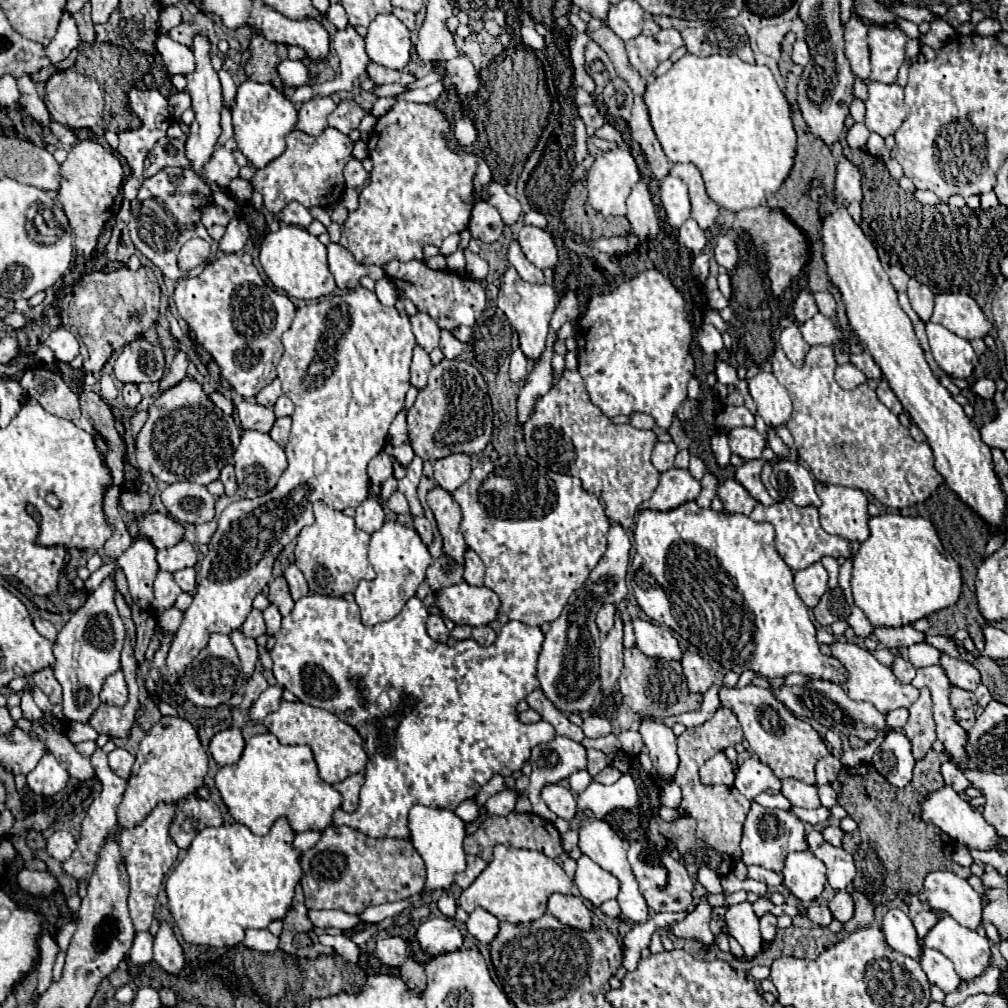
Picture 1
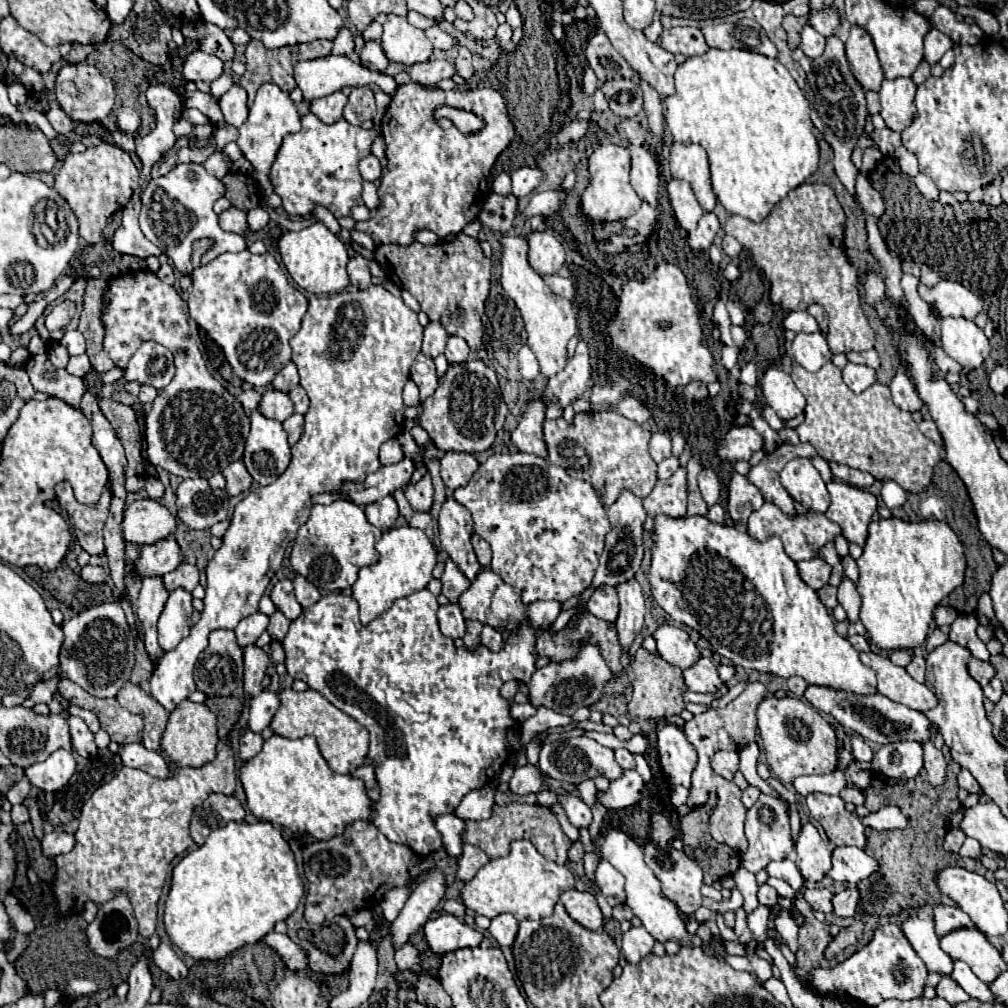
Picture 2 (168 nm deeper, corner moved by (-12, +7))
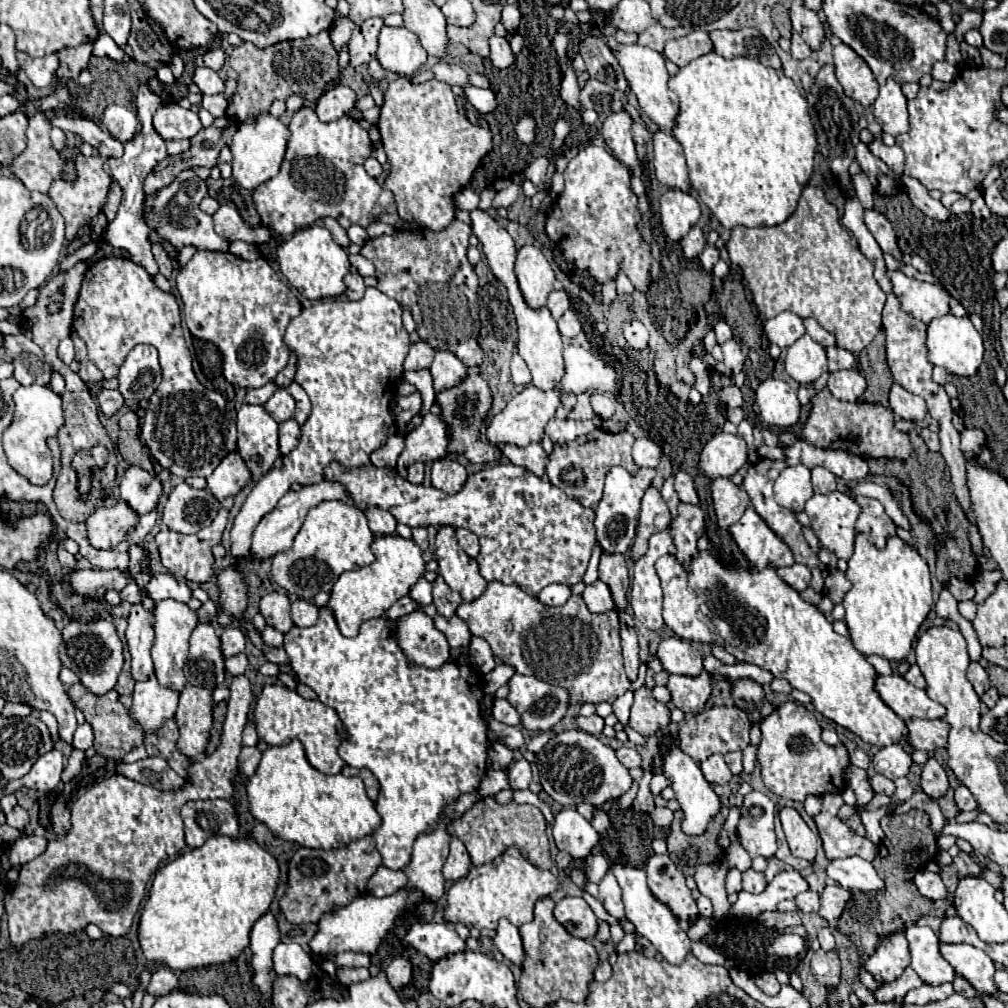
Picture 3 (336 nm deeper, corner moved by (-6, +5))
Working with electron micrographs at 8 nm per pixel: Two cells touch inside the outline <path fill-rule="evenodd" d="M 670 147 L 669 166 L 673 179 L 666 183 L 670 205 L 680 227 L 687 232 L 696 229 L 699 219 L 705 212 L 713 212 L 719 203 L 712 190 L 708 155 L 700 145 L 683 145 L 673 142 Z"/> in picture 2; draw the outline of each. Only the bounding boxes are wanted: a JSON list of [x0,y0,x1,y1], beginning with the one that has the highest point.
[[669,142,719,212],[666,178,705,232]]

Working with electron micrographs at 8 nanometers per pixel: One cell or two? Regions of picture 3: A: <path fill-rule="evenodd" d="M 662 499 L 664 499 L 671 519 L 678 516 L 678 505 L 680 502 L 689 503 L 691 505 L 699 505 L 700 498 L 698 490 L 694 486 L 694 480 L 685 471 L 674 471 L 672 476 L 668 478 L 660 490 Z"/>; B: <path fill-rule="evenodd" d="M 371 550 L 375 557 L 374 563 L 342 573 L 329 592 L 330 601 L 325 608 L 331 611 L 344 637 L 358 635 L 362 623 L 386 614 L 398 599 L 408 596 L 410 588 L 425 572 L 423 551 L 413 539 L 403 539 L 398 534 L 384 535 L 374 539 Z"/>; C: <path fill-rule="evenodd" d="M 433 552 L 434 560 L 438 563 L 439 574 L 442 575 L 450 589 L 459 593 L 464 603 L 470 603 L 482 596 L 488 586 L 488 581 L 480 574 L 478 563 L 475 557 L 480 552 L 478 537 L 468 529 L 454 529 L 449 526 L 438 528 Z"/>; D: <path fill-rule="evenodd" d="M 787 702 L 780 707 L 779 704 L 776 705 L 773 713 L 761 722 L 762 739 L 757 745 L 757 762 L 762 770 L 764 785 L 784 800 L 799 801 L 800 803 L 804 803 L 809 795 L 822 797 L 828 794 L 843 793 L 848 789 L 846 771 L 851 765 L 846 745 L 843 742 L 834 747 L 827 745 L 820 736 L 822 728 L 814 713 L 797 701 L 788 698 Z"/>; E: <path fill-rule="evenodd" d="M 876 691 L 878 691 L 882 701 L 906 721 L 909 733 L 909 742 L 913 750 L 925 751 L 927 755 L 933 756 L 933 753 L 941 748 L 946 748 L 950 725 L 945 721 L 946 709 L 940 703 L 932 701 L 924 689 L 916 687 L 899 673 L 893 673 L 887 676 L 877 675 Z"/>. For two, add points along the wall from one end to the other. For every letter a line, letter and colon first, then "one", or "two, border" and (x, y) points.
A: two, border (676, 471), (673, 474), (673, 488), (681, 501)
B: one
C: two, border (455, 530), (454, 534), (457, 543), (474, 558)
D: one
E: two, border (942, 718), (914, 718), (906, 721)

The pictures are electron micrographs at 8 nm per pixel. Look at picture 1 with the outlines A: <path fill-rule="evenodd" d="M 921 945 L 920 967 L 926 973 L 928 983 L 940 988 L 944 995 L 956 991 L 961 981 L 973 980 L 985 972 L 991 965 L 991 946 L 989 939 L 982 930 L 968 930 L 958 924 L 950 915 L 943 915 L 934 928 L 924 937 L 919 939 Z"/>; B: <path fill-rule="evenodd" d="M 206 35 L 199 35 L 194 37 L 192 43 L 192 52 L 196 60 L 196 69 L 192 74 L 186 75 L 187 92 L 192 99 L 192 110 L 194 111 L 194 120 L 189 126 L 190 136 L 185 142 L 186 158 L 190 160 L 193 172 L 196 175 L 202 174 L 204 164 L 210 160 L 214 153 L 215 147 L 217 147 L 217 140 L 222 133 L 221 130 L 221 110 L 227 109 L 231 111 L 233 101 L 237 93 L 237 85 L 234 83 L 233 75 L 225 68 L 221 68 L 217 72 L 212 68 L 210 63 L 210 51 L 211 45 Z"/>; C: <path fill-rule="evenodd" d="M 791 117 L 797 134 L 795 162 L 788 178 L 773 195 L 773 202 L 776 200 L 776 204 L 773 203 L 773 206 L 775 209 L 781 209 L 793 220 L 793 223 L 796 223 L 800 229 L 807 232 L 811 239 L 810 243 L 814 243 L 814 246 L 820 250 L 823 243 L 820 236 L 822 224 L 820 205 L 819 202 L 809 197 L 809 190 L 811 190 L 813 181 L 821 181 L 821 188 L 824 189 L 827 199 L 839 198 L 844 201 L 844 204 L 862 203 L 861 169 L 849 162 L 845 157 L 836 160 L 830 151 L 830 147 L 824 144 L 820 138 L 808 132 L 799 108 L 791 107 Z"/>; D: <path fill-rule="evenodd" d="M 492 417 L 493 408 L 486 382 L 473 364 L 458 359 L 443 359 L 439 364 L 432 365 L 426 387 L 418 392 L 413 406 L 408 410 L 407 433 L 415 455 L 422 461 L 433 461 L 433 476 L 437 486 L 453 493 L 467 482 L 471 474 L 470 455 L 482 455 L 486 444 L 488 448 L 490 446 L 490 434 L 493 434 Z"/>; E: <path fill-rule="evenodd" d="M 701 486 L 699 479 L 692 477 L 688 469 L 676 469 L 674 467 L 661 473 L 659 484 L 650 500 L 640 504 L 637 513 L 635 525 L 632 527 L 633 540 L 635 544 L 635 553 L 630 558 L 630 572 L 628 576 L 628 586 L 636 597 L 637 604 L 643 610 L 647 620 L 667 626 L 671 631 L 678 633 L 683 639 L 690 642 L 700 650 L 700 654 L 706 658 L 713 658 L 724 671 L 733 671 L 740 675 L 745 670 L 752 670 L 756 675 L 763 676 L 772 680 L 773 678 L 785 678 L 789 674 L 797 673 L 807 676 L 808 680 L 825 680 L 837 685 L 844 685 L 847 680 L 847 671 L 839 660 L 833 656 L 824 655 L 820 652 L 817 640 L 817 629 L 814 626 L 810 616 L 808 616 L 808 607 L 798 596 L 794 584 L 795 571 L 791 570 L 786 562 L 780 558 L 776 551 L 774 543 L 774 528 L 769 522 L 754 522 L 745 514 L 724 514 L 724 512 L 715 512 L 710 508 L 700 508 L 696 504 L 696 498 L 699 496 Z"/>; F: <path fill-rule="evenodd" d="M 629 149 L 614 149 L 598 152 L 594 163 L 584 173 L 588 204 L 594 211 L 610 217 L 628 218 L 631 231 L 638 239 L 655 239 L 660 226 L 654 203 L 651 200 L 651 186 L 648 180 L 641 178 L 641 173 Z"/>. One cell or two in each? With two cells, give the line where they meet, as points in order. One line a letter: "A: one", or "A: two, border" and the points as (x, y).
A: two, border (923, 939), (922, 943), (924, 945), (937, 949), (952, 964), (955, 973), (961, 980)
B: two, border (217, 72), (221, 90), (223, 108)
C: two, border (838, 160), (834, 175), (834, 194), (836, 197)
D: two, border (469, 455), (456, 452), (433, 461)
E: two, border (694, 501), (688, 500), (667, 511), (647, 508), (639, 511)
F: two, border (641, 179), (630, 189), (627, 195), (625, 215)

